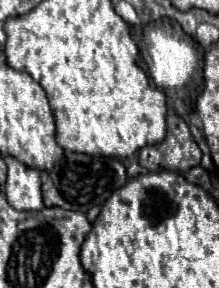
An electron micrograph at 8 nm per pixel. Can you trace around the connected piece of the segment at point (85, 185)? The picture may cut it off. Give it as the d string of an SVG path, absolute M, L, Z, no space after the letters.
M66 152L64 158L50 172L42 174L42 196L46 206L88 212L92 206L104 204L108 196L112 196L112 192L122 188L126 182L126 168L118 158Z

